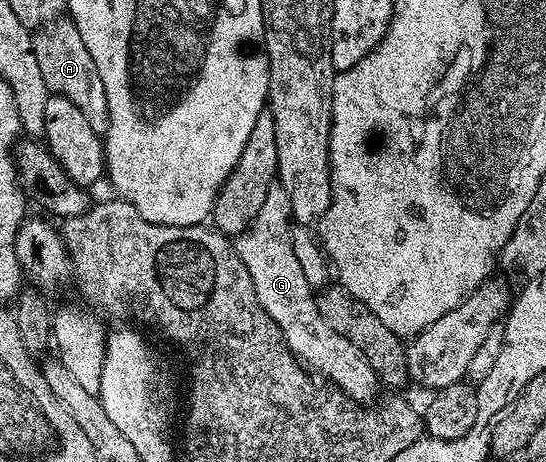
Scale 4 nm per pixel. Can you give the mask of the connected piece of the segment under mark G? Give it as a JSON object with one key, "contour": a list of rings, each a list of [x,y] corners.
{"contour":[[[275,182],[270,185],[260,205],[260,214],[252,218],[252,222],[233,241],[232,247],[252,278],[260,306],[280,330],[282,340],[294,359],[303,369],[327,376],[331,380],[329,383],[351,401],[366,402],[362,400],[373,394],[376,385],[372,366],[356,350],[356,346],[348,342],[348,338],[340,338],[340,334],[336,334],[336,330],[320,318],[315,289],[308,286],[308,278],[304,278],[300,262],[296,262],[296,254],[292,251],[291,227],[292,202],[288,198],[288,190]]]}

